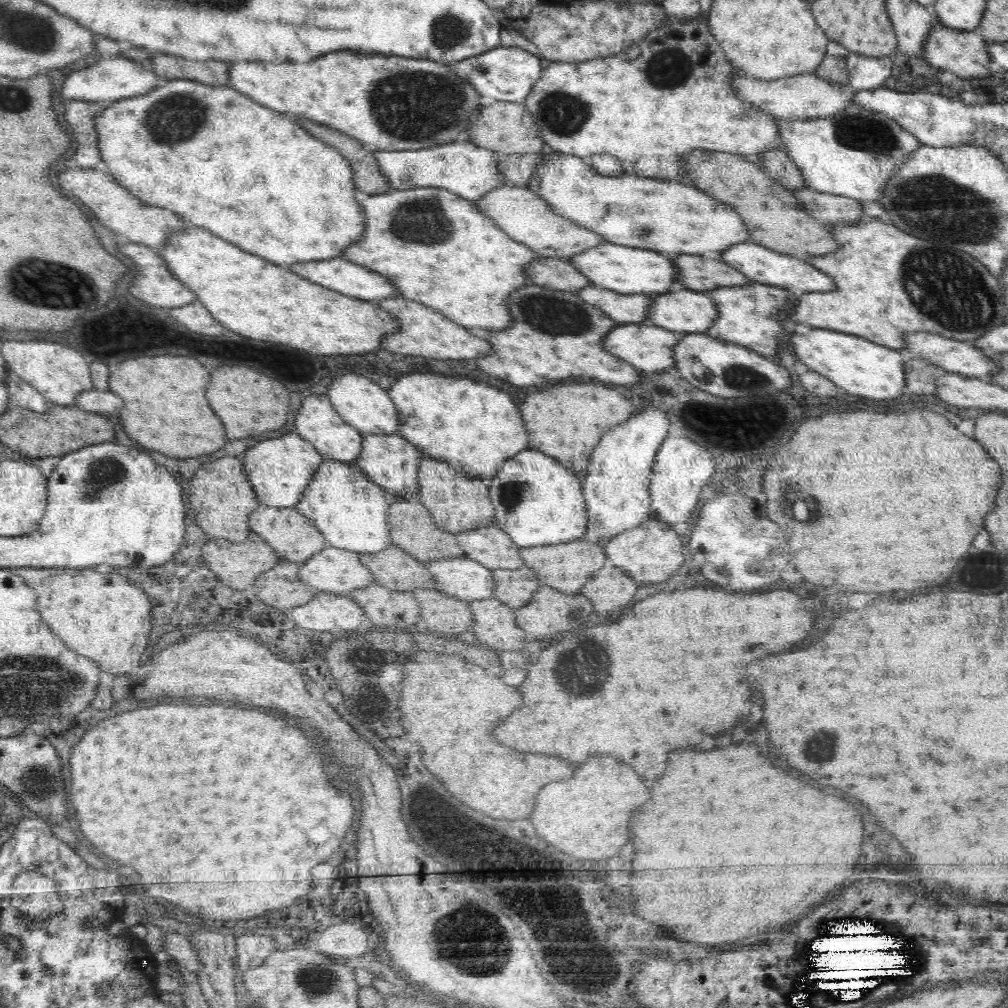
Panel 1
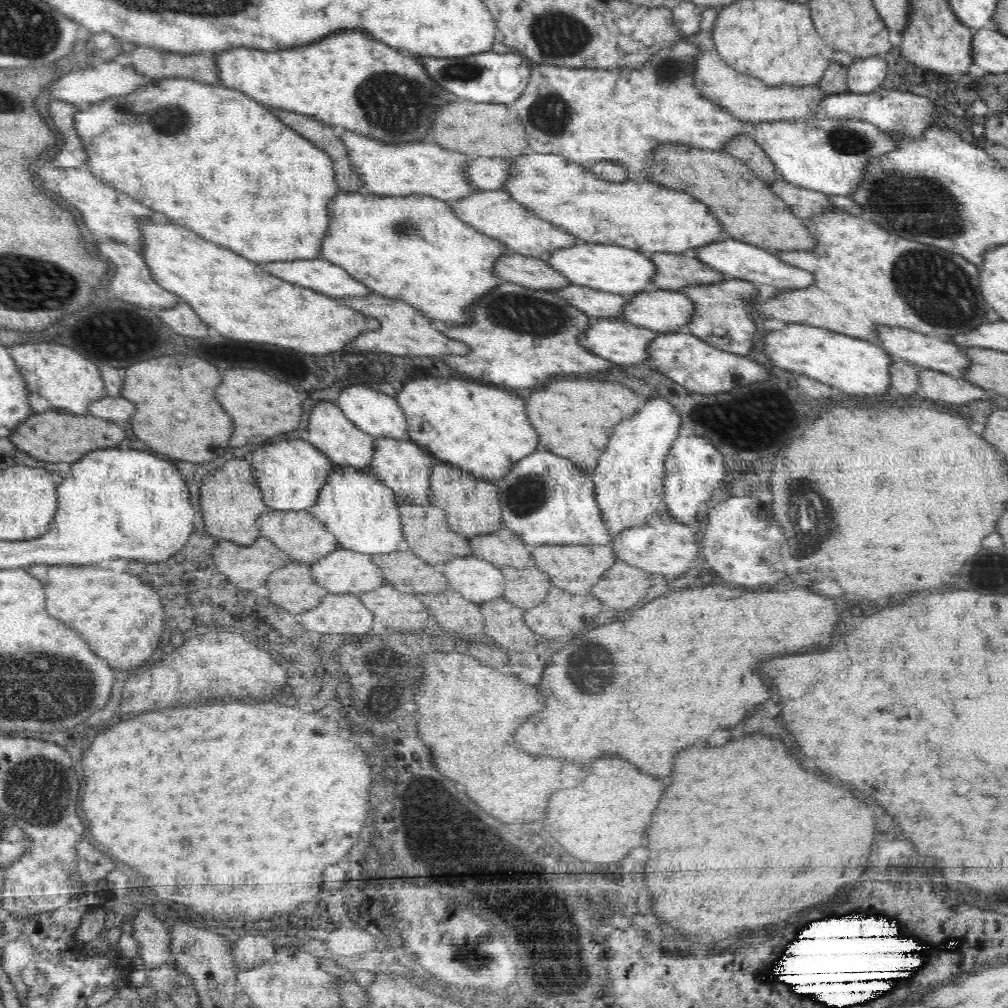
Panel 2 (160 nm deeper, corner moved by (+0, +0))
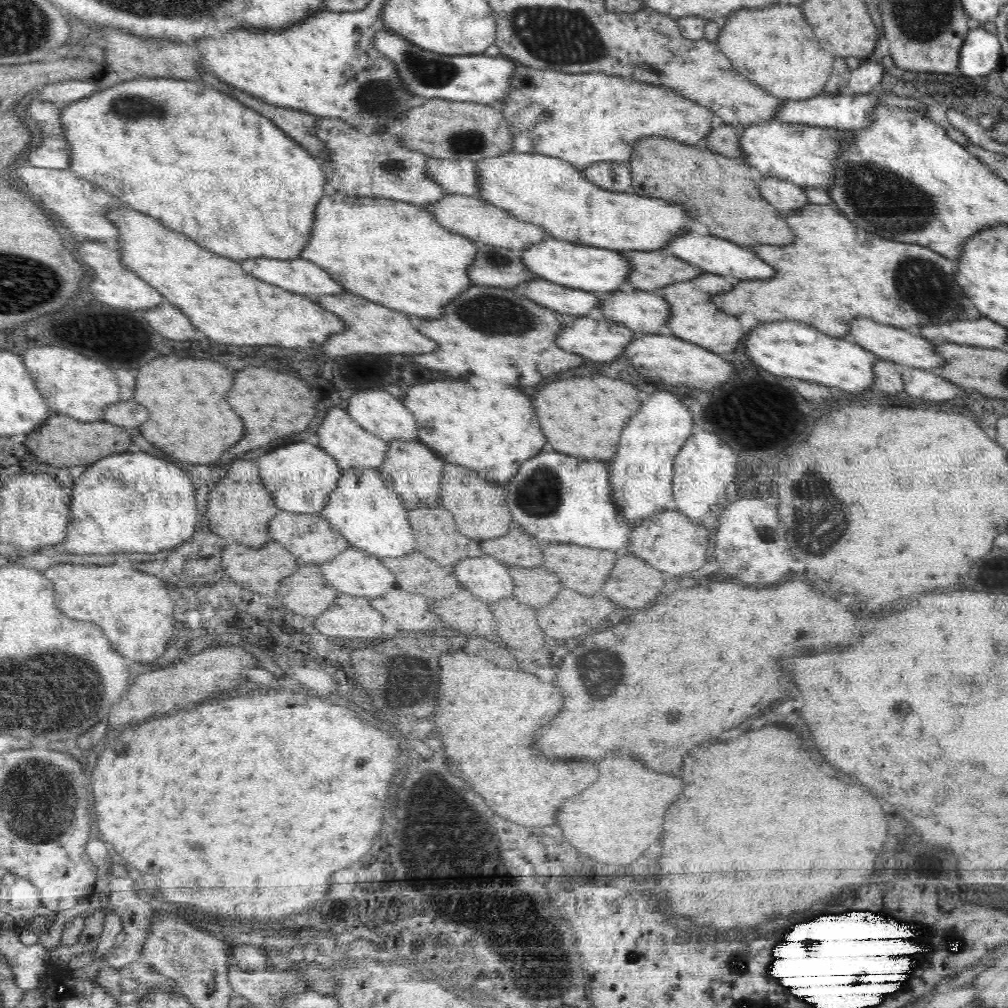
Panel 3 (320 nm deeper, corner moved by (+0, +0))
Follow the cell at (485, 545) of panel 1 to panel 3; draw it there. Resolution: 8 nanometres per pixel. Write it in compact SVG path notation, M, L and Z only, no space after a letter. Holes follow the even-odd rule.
M512 526L512 530L506 536L482 542L482 550L500 560L502 564L534 568L544 564L544 553L540 550L540 544L544 546L545 543L536 540L518 526Z

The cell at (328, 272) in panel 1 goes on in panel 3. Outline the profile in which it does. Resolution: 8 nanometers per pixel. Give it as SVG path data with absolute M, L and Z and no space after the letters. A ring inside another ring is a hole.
M301 256L290 260L260 257L239 263L250 276L290 292L311 297L344 292L320 265Z

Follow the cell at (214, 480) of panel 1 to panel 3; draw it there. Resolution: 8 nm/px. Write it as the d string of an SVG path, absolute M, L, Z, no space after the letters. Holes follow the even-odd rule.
M236 460L236 464L230 466L228 476L216 488L212 488L209 496L210 500L207 502L207 511L204 516L210 520L213 534L226 542L238 542L255 549L272 540L268 533L268 524L279 510L272 501L272 493L262 483L259 470L254 462Z

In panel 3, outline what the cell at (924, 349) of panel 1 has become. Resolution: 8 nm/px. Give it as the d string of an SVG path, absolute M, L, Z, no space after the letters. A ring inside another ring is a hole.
M864 317L851 320L849 333L843 339L873 352L880 359L895 362L898 366L933 370L944 364L944 359L935 353L935 345L930 340L915 334L914 331L902 327L878 324L874 320L866 320Z

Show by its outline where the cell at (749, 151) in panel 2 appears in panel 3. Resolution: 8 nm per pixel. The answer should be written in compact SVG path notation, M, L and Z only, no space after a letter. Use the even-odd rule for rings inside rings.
M722 124L710 129L708 136L704 140L697 142L696 146L711 150L722 156L740 159L741 162L745 162L745 158L743 158L743 154L741 154L739 149L741 132L744 132L744 127L740 124Z

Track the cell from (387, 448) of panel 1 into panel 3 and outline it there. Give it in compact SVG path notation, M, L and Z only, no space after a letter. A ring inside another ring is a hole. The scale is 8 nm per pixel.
M394 439L389 442L386 460L378 470L384 483L400 495L406 506L412 504L410 508L436 507L440 502L438 496L440 496L440 478L444 472L444 464L446 461L420 440Z

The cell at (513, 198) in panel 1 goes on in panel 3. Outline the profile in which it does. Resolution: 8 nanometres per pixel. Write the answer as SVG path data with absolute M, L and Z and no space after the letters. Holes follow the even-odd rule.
M448 195L436 202L427 204L435 221L446 230L462 235L464 238L507 249L524 250L541 240L552 237L548 231L536 224L518 220L510 212L492 206L476 195Z

